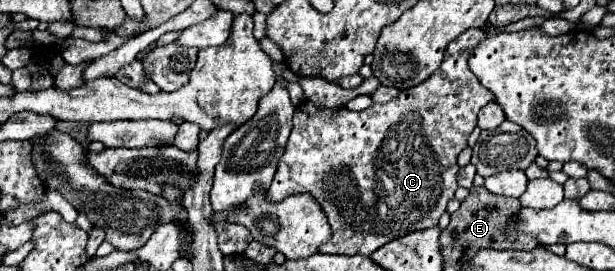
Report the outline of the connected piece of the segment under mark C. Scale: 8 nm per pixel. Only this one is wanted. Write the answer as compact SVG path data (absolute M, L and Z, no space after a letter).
M471 29L459 35L447 51L445 59L427 81L401 91L395 99L383 105L371 105L365 111L349 111L345 107L323 109L313 103L301 103L293 115L293 131L285 145L285 153L277 165L277 173L269 187L269 199L281 201L291 193L311 193L323 207L331 225L331 241L323 243L319 253L333 255L371 255L385 243L403 237L411 231L435 227L447 211L447 201L457 189L457 155L467 147L467 137L475 129L477 111L493 101L493 95L471 75L467 55L471 47L485 39L481 29Z

